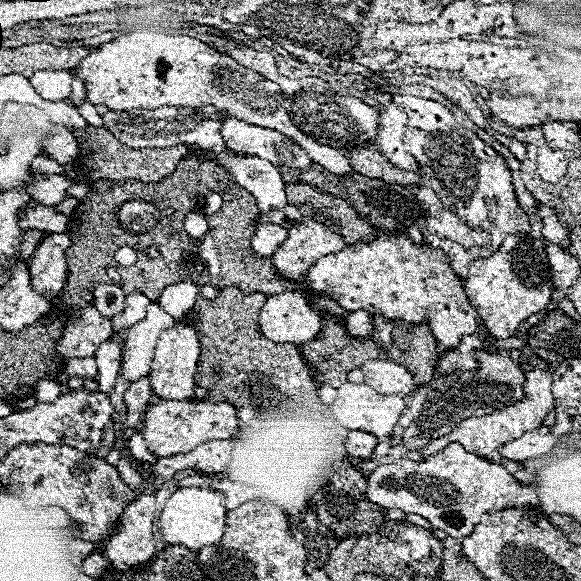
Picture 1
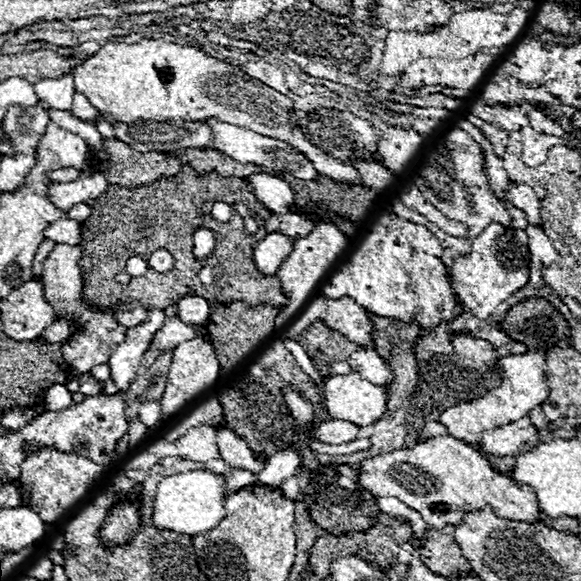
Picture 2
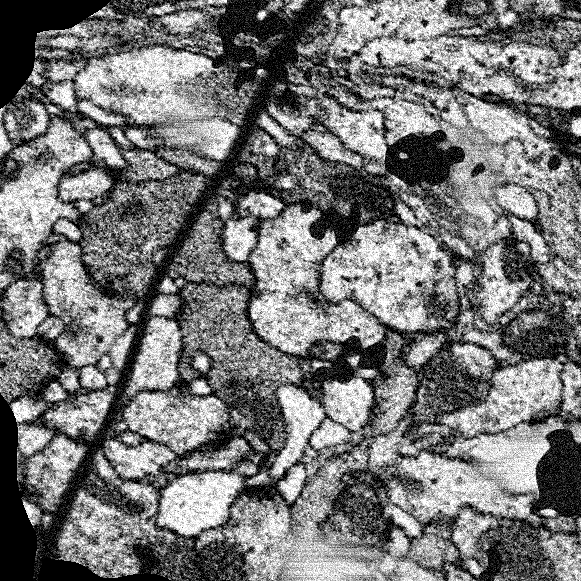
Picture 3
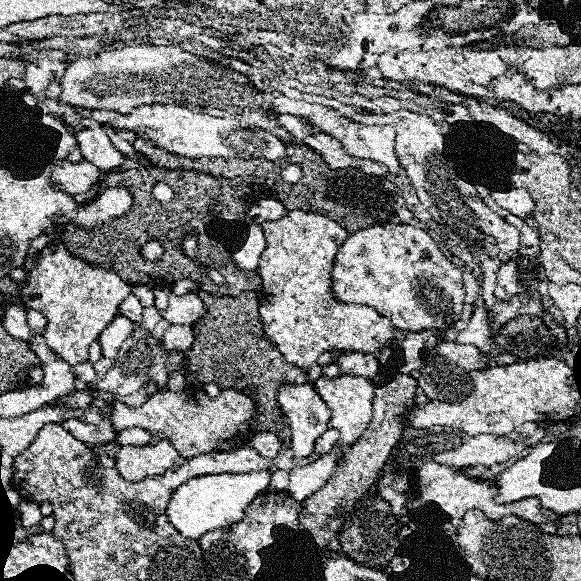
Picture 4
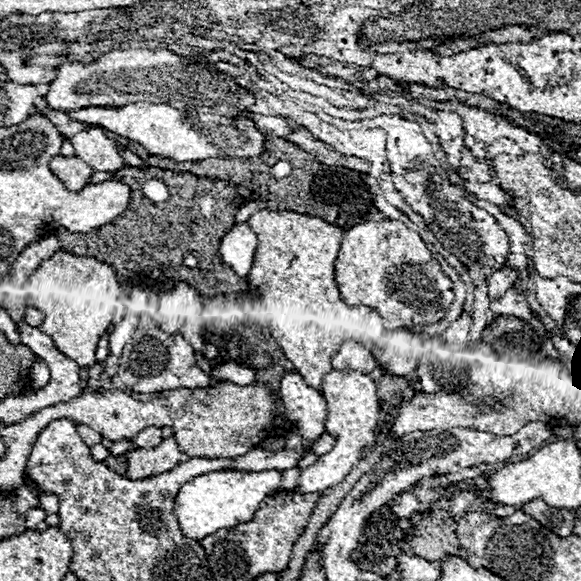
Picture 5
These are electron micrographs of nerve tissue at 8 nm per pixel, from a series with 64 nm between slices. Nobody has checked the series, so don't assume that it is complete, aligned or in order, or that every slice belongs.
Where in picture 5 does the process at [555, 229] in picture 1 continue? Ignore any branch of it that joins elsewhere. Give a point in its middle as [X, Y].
[490, 193]

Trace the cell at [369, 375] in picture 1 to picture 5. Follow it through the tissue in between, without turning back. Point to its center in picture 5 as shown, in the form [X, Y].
[349, 358]

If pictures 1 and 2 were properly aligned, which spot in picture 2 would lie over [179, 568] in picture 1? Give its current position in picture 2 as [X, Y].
[170, 560]

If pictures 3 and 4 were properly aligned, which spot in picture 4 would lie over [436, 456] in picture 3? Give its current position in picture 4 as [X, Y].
[444, 460]

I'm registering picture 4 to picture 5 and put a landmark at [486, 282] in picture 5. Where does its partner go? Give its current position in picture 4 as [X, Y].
[492, 283]

